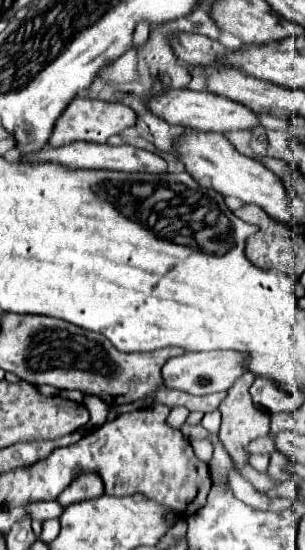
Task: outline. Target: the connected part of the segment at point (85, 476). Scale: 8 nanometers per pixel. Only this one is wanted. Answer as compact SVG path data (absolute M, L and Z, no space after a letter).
M81 473L73 485L69 485L59 497L57 501L67 507L71 503L77 503L77 501L85 501L85 499L93 499L93 497L99 497L103 495L103 481L97 473Z

